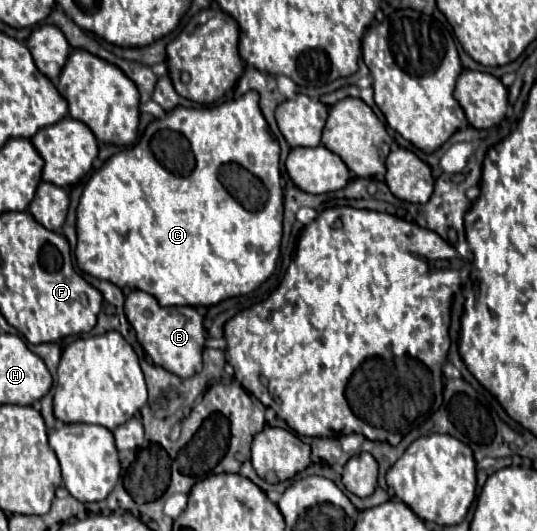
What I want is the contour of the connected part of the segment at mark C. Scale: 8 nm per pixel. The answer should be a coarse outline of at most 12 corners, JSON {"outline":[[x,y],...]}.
{"outline":[[257,92],[87,182],[77,266],[161,306],[259,288],[283,232]]}

